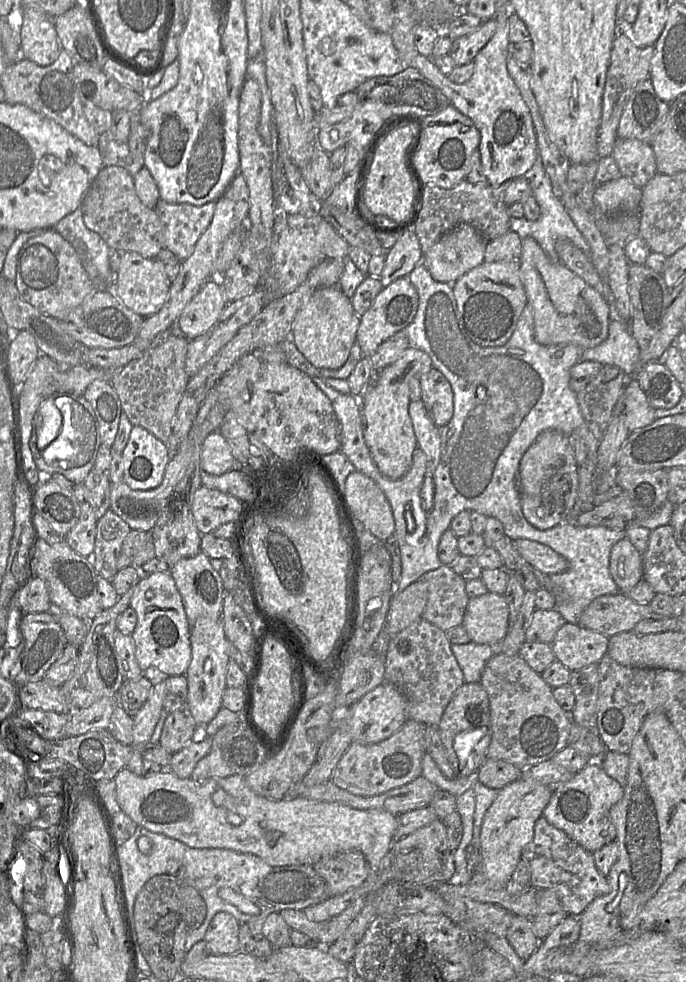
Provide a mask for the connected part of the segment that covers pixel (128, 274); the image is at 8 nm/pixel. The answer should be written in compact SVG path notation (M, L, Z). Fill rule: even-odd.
M118 251L119 266L115 271L113 293L129 309L142 317L157 313L166 302L171 280L162 264L156 259L146 258L136 252Z

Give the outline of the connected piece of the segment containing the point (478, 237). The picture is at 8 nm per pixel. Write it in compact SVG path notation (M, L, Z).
M461 224L444 233L424 254L424 266L438 282L453 284L458 278L484 262L488 241L471 225Z

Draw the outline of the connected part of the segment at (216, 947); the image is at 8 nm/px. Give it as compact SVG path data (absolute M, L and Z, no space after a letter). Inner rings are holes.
M218 912L204 936L209 955L235 954L240 951L238 933L241 923L228 912Z

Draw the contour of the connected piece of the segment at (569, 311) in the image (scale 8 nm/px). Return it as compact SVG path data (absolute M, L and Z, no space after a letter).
M531 237L521 239L520 278L534 317L534 339L543 346L575 345L582 350L601 344L608 336L609 304L594 288L561 263L551 261Z

